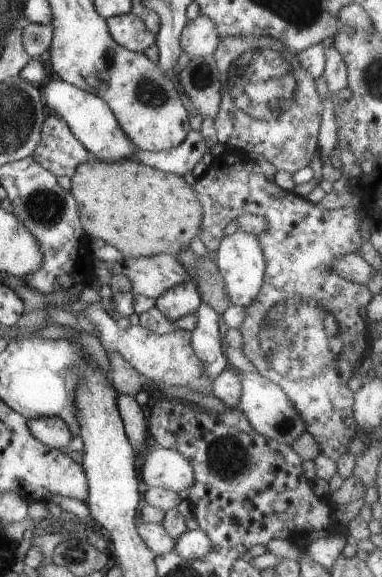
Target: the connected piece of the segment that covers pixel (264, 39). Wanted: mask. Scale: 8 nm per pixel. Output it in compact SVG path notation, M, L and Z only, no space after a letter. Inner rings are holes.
M266 34L220 37L218 47L212 55L231 89L222 94L220 109L214 118L214 127L219 143L242 150L243 153L261 154L273 164L275 171L285 170L293 174L307 166L311 159L319 157L317 136L323 103L316 89L316 81L303 72L303 67L298 63L299 53L287 51L286 48L285 44L267 37Z

